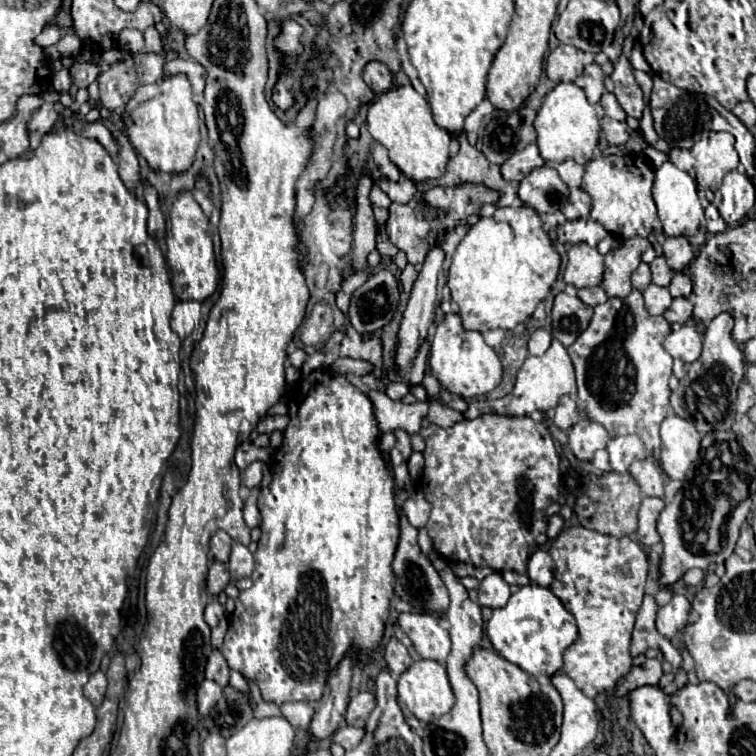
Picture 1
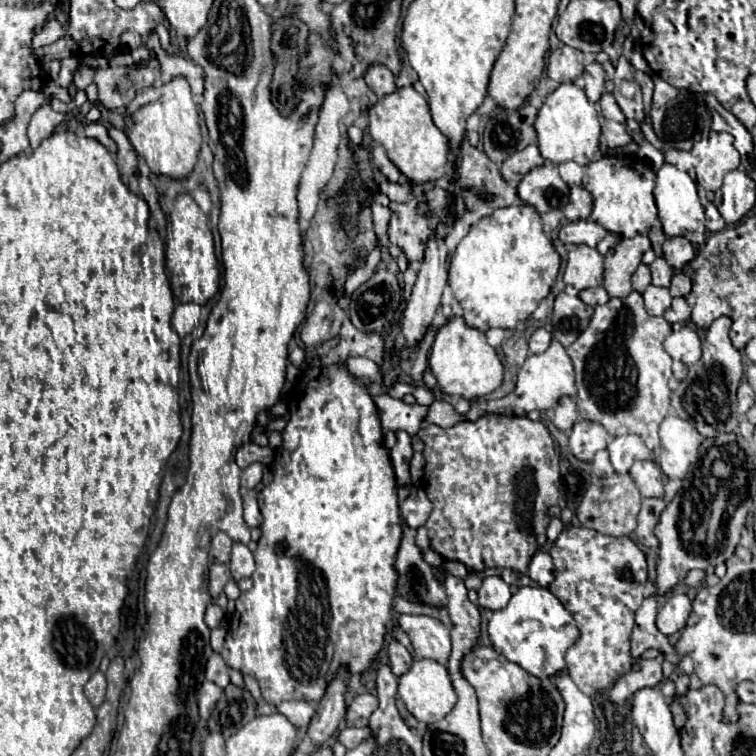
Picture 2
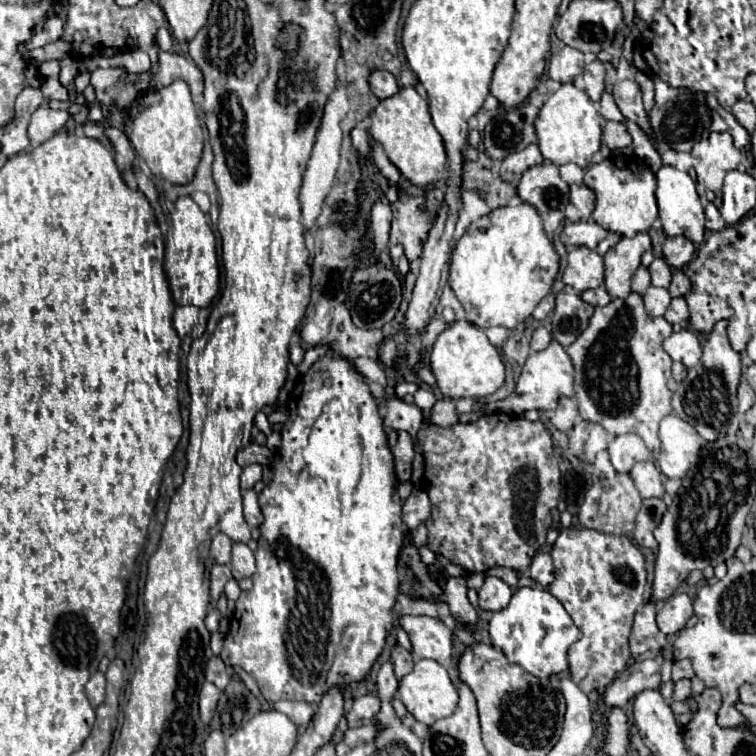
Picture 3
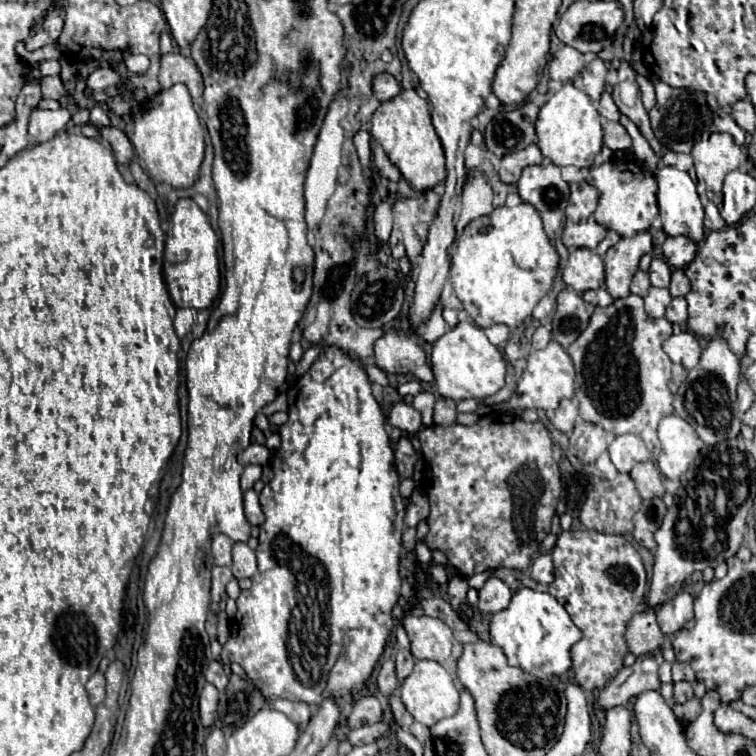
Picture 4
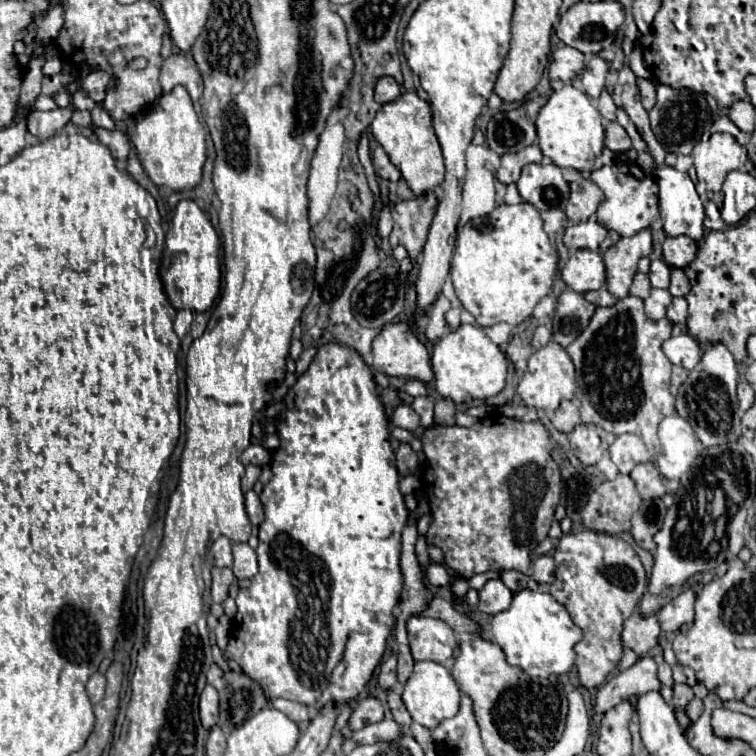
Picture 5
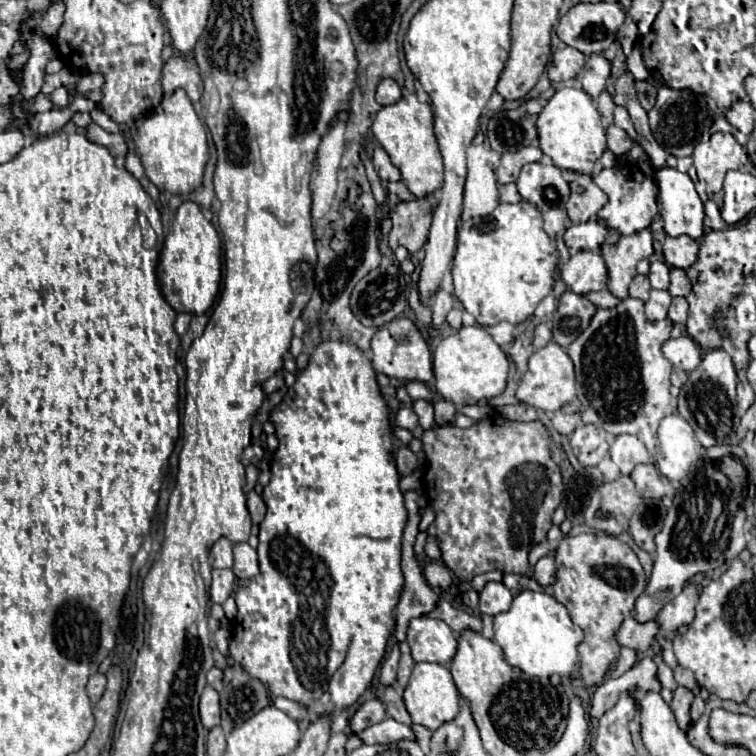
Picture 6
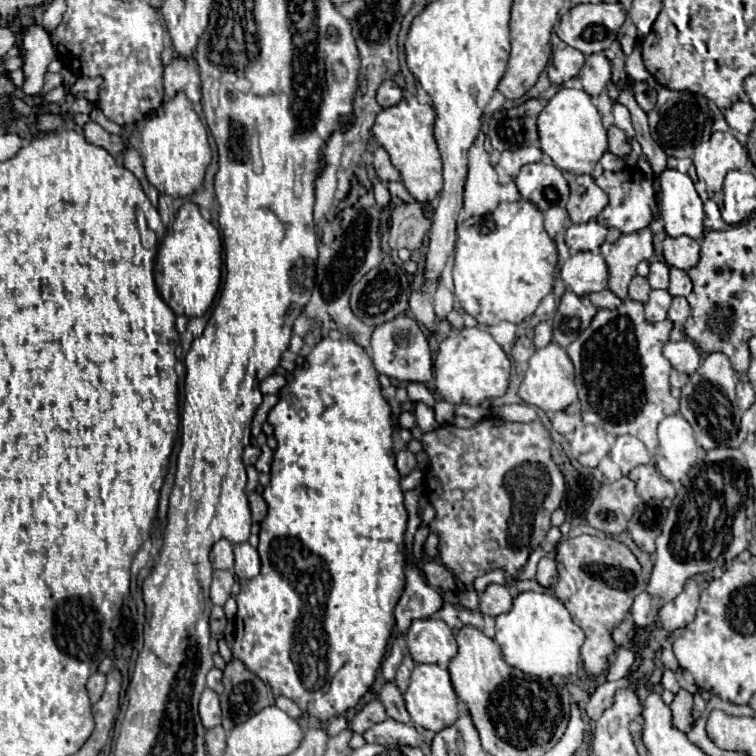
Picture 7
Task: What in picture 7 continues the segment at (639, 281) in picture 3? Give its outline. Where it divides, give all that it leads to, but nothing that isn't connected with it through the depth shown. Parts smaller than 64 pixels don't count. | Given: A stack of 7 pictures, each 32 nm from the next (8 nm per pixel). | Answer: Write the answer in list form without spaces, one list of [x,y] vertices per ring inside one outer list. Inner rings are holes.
[[[636,276],[636,278],[632,278],[628,296],[630,296],[632,300],[640,300],[640,302],[646,304],[646,302],[648,302],[648,294],[650,294],[650,284],[648,284],[648,280],[646,280],[644,276]]]

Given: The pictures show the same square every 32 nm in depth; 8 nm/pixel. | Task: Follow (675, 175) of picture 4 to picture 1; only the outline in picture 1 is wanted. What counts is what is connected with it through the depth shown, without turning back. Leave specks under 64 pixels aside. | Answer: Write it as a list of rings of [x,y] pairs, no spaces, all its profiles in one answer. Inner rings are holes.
[[[664,162],[655,170],[654,186],[652,186],[654,202],[658,208],[658,218],[664,226],[666,236],[686,236],[692,238],[698,232],[706,230],[706,218],[704,208],[700,204],[700,198],[696,194],[696,182],[690,178],[688,172],[676,168],[672,162]]]

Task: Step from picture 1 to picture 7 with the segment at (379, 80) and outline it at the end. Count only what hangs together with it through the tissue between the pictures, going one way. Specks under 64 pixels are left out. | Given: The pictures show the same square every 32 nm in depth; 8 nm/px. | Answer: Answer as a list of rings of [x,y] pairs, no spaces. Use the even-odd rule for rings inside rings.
[[[384,80],[378,88],[378,94],[376,94],[376,100],[382,108],[388,108],[392,104],[398,104],[402,100],[402,90],[400,86],[394,82],[394,80]]]

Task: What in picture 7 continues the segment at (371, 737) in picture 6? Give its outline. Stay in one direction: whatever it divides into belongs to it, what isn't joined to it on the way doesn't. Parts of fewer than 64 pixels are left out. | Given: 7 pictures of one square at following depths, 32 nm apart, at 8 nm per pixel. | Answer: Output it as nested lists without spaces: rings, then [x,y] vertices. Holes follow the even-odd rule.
[[[392,718],[374,724],[370,730],[366,730],[364,740],[368,744],[412,744],[412,746],[422,746],[424,738],[416,732],[412,724],[402,724]]]

